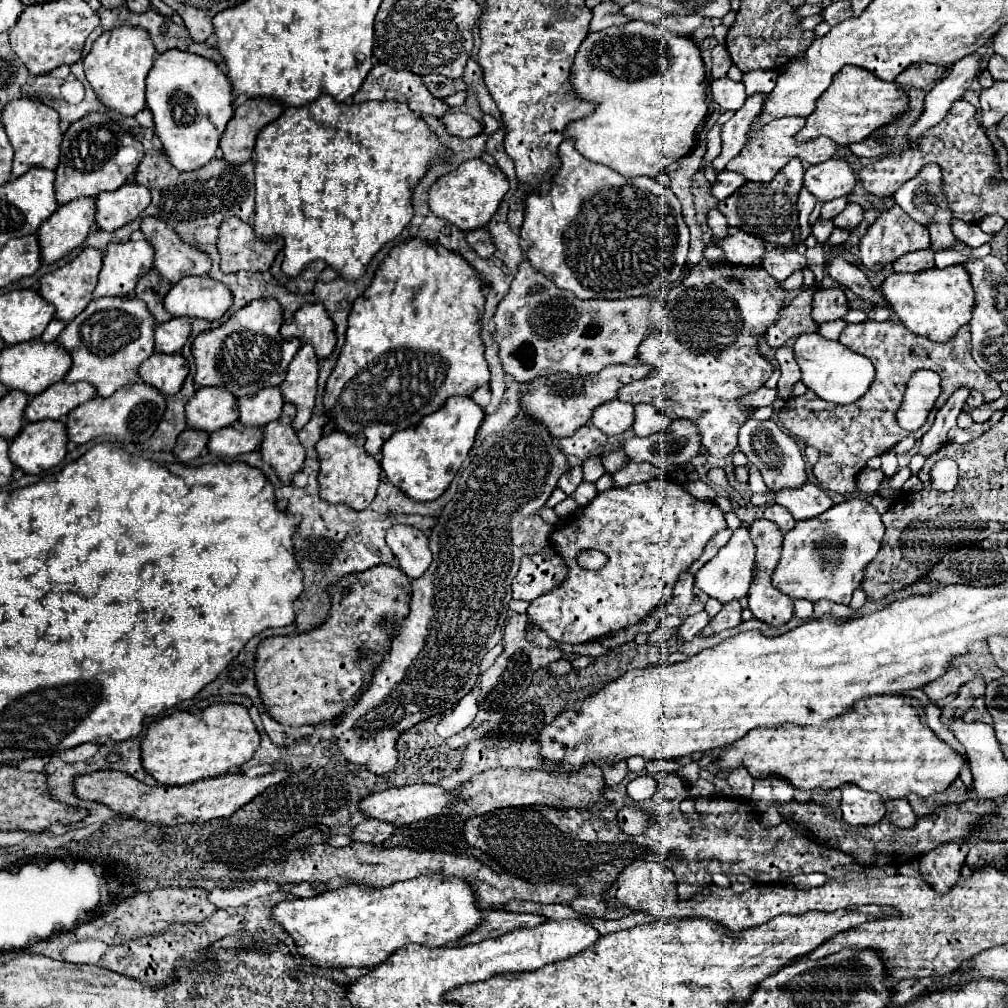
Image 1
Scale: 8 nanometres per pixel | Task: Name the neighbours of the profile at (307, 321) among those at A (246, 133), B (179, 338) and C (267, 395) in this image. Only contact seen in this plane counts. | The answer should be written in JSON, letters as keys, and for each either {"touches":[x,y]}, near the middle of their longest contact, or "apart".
{"A":"apart","B":"apart","C":"apart"}

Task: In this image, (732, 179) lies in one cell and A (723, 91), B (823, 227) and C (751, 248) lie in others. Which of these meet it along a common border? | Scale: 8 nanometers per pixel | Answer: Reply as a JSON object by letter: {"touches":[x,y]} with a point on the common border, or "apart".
{"A":"apart","B":"apart","C":"apart"}

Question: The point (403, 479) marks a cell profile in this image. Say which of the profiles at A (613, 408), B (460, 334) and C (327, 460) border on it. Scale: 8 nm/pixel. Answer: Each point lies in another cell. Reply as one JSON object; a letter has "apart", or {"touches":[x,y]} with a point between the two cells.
{"A":"apart","B":{"touches":[420,420]},"C":{"touches":[380,464]}}

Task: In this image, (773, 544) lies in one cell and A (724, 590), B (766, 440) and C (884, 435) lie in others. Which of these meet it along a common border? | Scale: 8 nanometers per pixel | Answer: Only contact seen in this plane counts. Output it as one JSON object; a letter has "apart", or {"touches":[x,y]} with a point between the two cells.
{"A":{"touches":[752,541]},"B":"apart","C":"apart"}

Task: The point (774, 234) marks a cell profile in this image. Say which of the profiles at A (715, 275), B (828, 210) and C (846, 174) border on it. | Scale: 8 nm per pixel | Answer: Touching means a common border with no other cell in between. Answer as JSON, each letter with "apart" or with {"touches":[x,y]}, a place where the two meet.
{"A":"apart","B":"apart","C":{"touches":[803,175]}}

